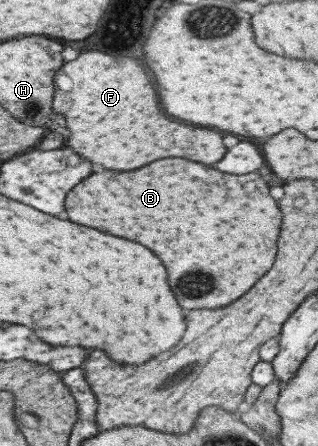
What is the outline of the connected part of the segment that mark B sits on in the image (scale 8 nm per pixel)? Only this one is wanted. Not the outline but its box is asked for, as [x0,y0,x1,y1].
[64,158,280,308]

